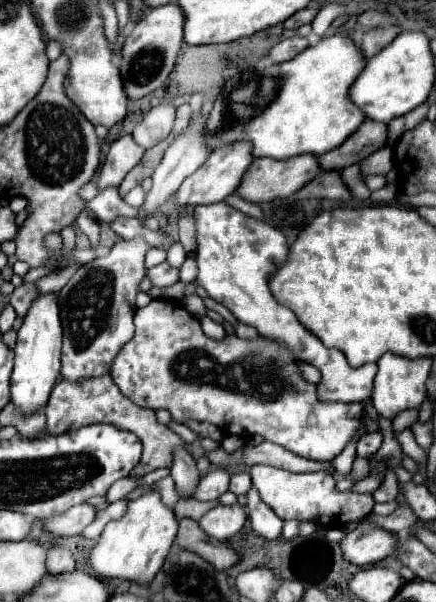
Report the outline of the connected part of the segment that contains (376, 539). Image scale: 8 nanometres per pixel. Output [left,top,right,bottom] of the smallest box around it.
[339,526,397,566]

